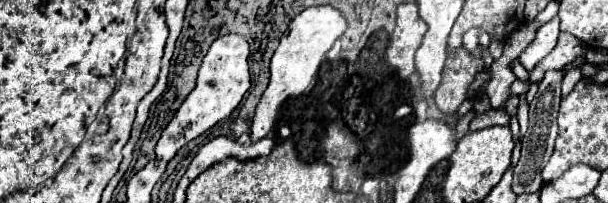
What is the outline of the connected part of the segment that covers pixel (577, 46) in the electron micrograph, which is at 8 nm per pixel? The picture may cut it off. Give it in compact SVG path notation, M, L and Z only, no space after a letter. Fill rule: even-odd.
M561 32L557 46L533 70L531 82L539 82L543 78L543 72L547 72L547 70L561 70L563 66L575 62L579 56L585 54L585 50L587 50L587 46L579 38L575 38L569 32Z

